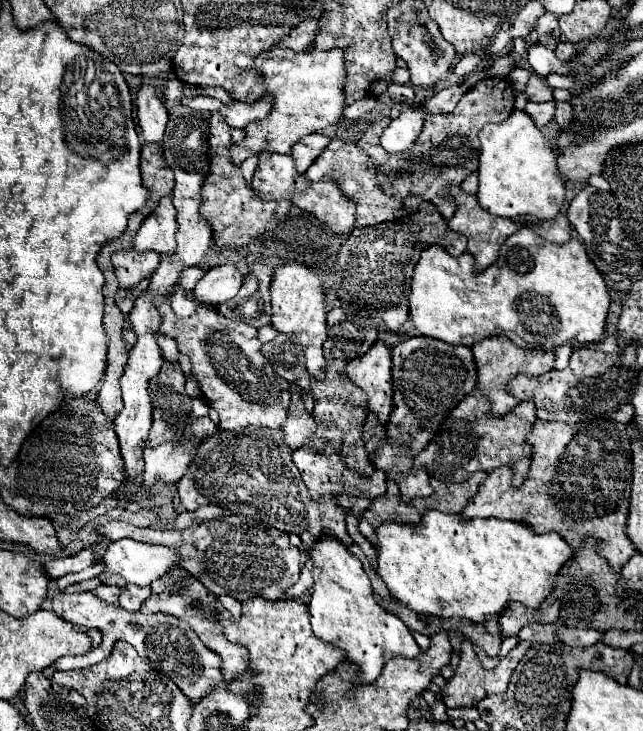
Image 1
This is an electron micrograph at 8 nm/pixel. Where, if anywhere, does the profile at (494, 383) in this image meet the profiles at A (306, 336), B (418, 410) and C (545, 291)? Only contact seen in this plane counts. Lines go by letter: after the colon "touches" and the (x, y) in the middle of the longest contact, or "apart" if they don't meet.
A: apart
B: touches (476, 366)
C: touches (513, 343)

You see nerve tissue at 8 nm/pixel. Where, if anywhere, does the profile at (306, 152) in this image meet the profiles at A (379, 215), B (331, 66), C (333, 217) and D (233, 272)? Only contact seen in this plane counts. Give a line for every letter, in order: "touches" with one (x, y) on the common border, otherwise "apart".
A: touches (317, 156)
B: touches (303, 137)
C: touches (294, 165)
D: apart

